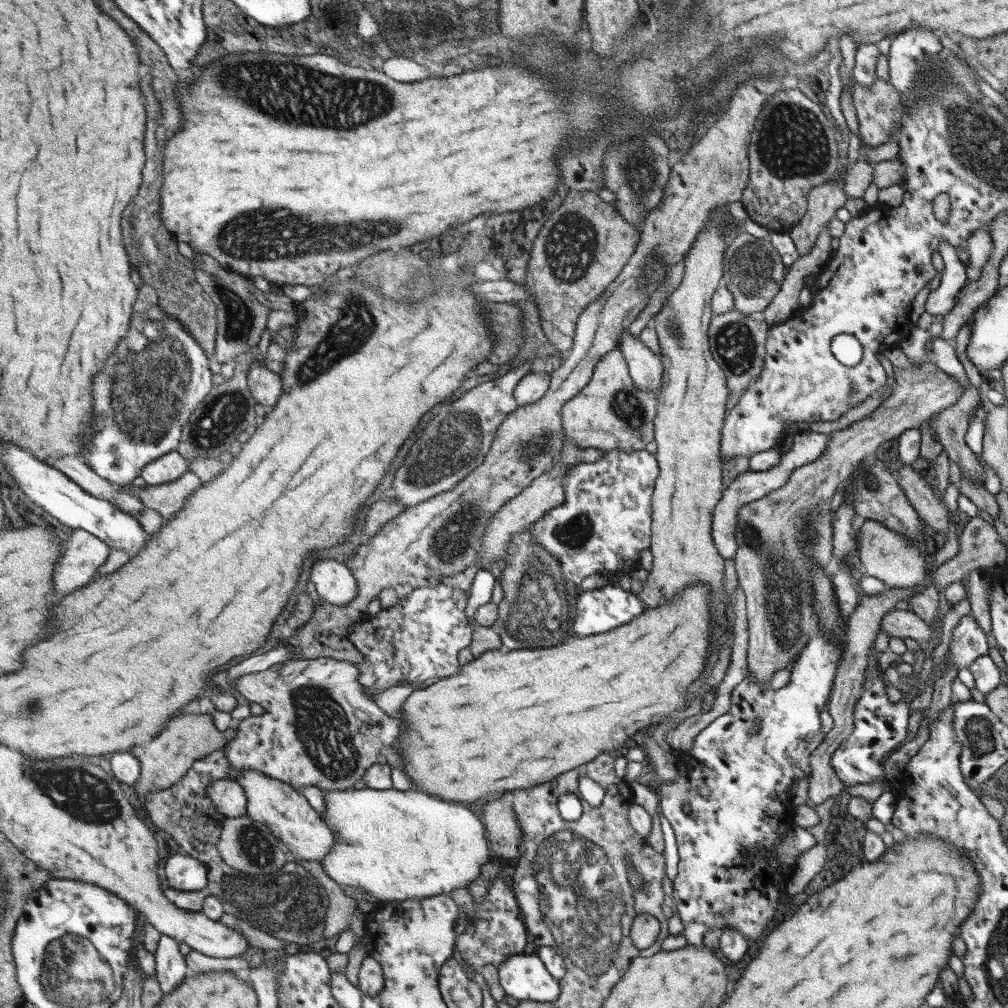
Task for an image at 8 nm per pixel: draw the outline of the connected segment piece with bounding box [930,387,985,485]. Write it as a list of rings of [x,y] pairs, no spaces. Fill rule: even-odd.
[[[966,388],[955,404],[932,414],[936,418],[933,419],[930,432],[934,440],[941,444],[942,450],[947,452],[949,462],[956,462],[966,478],[983,485],[983,467],[978,461],[978,456],[969,450],[964,441],[968,416],[979,401],[978,388]]]

